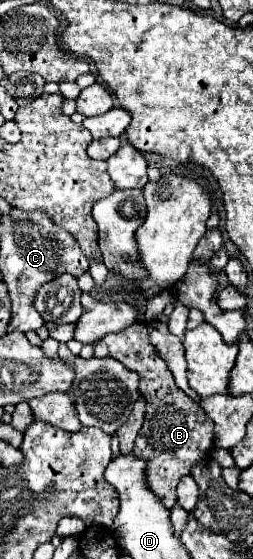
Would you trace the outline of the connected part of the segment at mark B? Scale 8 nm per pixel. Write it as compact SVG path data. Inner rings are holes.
M133 323L121 333L107 335L103 341L107 343L113 359L121 361L131 371L139 371L141 375L139 393L147 397L147 417L137 435L133 453L147 459L147 483L163 505L171 509L175 505L175 489L179 479L189 475L189 469L197 461L209 457L213 447L213 421L205 415L205 411L201 411L199 403L195 403L175 385L167 363L153 351L153 345L149 343L145 323Z

